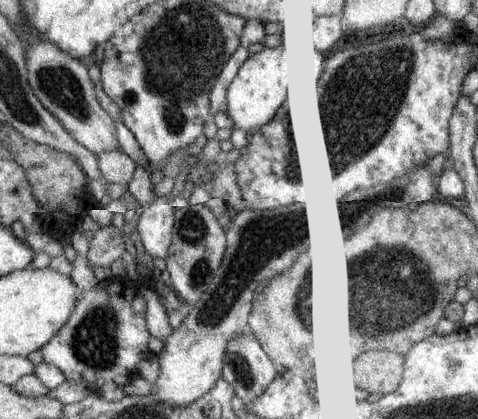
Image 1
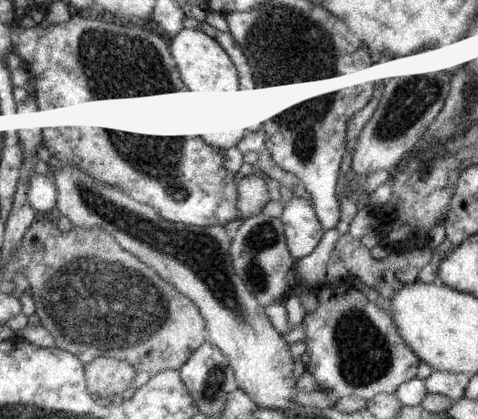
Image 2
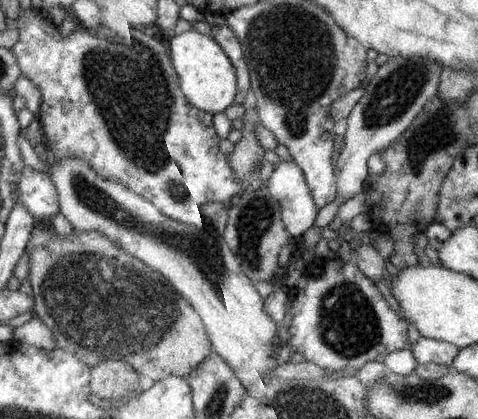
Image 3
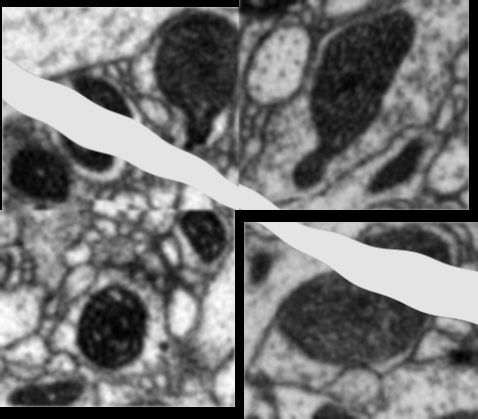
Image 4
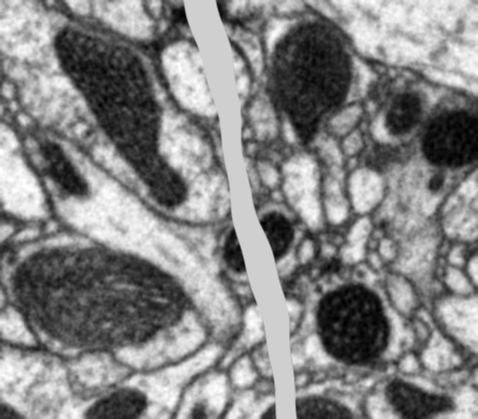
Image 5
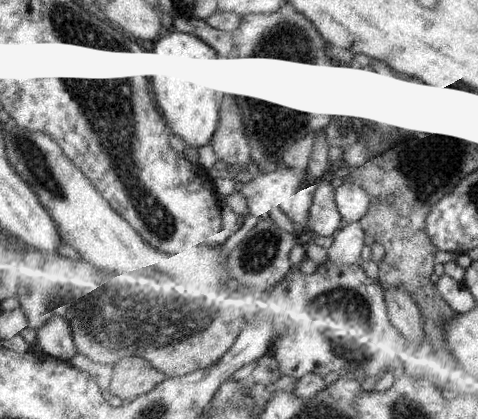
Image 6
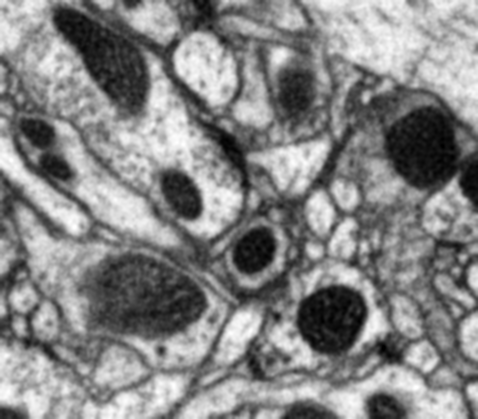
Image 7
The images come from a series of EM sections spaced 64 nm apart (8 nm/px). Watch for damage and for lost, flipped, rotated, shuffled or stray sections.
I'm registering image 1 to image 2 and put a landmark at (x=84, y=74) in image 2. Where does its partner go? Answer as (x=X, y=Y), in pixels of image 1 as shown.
(x=410, y=84)

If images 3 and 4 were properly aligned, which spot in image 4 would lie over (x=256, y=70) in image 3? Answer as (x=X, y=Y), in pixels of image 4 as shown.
(x=235, y=74)

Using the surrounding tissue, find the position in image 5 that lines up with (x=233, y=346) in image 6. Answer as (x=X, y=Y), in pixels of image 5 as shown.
(x=206, y=344)

